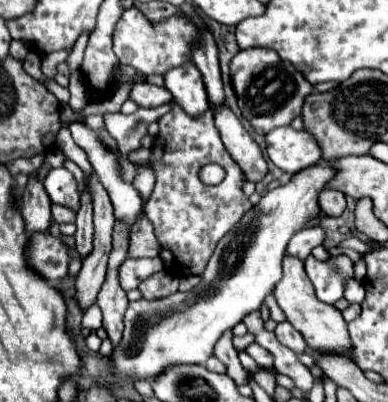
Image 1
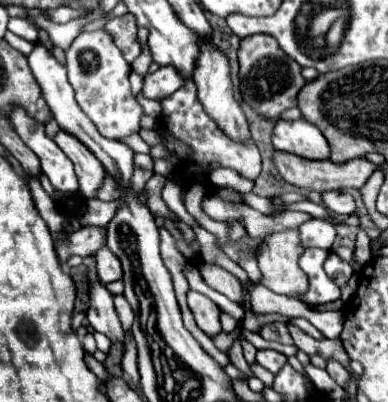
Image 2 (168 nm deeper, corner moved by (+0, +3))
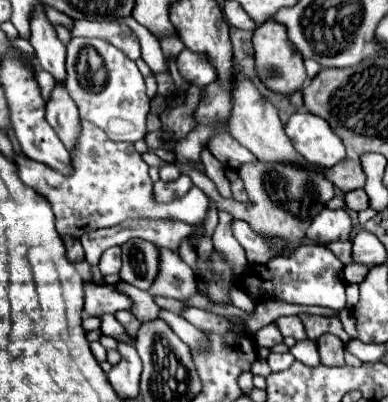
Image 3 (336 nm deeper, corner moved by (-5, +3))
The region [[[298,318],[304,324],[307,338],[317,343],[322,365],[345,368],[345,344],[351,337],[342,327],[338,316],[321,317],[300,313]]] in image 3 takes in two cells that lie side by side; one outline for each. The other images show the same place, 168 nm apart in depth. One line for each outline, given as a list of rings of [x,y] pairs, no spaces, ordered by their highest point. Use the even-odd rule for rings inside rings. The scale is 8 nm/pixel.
[[[306,313],[298,314],[298,318],[304,324],[304,328],[307,333],[307,338],[310,338],[311,341],[316,342],[318,337],[326,333],[331,335],[337,335],[344,344],[346,344],[350,339],[350,335],[346,333],[342,323],[338,316],[332,317],[321,317],[319,315],[307,315]]]
[[[326,333],[318,337],[316,343],[322,365],[345,368],[345,344],[337,335]]]

